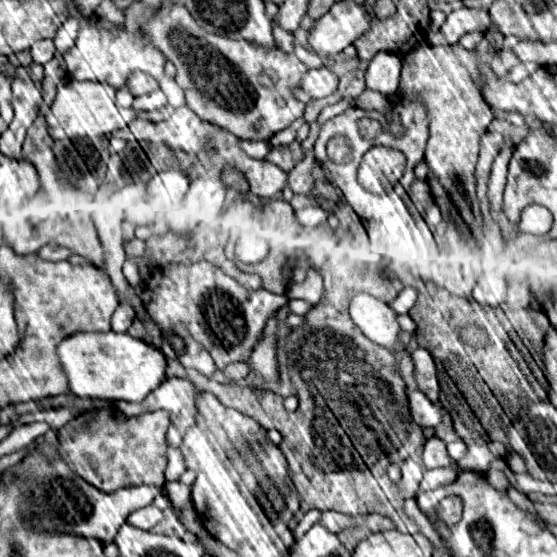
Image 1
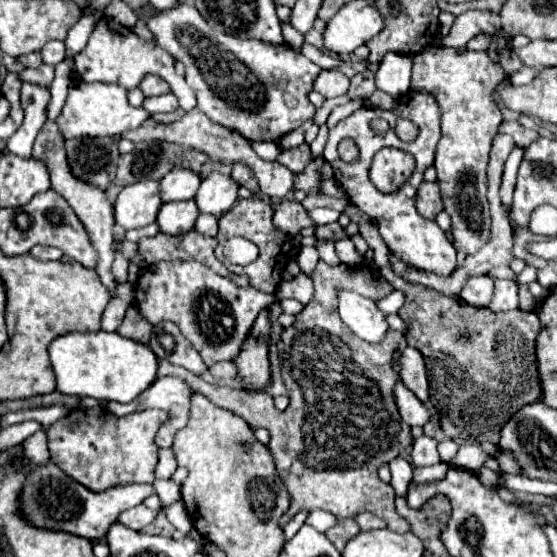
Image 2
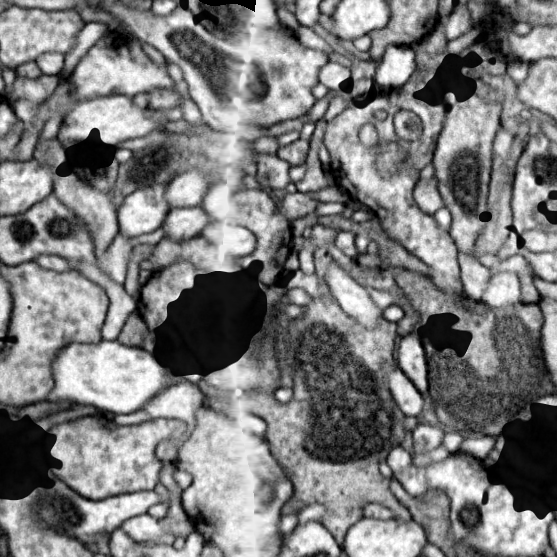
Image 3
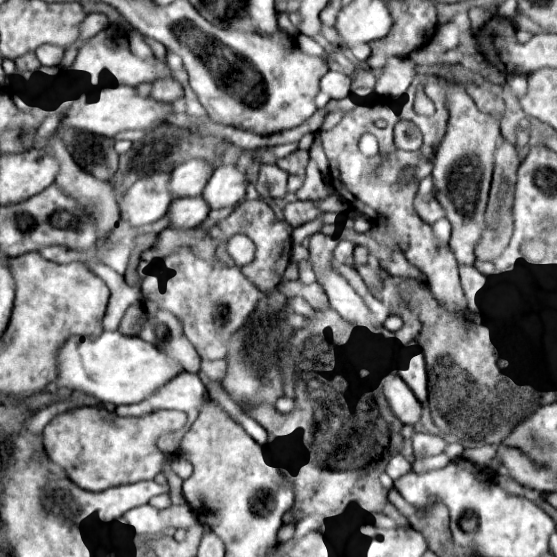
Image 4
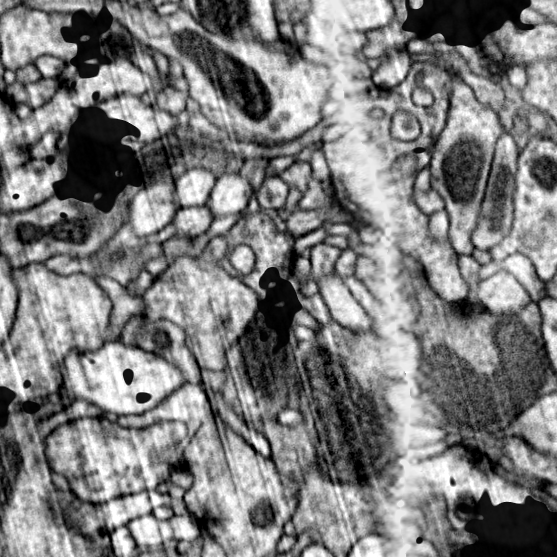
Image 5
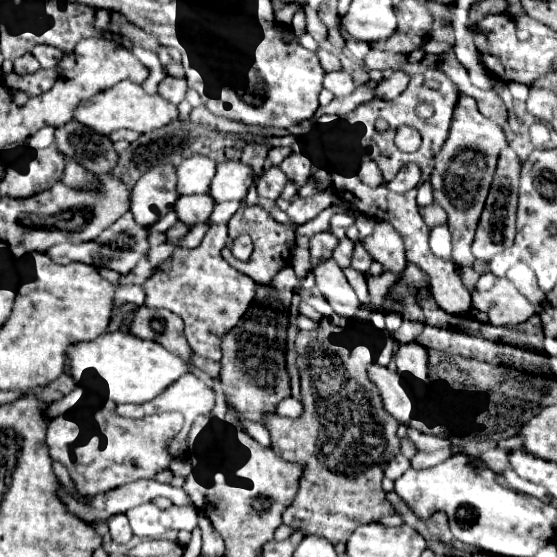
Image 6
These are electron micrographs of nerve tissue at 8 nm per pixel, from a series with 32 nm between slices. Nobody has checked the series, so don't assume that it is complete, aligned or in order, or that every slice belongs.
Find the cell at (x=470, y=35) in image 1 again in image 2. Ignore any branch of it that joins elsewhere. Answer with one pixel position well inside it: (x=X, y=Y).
(x=479, y=43)

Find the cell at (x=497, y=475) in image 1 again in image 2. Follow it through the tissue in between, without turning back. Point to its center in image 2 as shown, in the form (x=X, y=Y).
(x=487, y=477)

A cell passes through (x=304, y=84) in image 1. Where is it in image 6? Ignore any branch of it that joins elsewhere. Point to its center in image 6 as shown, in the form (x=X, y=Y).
(x=341, y=84)

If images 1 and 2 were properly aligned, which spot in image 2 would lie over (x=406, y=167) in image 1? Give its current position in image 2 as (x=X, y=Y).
(x=416, y=168)

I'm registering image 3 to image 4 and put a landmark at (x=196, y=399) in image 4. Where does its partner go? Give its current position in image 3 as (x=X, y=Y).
(x=196, y=408)

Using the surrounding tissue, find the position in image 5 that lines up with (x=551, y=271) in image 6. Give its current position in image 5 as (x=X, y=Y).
(x=550, y=260)

